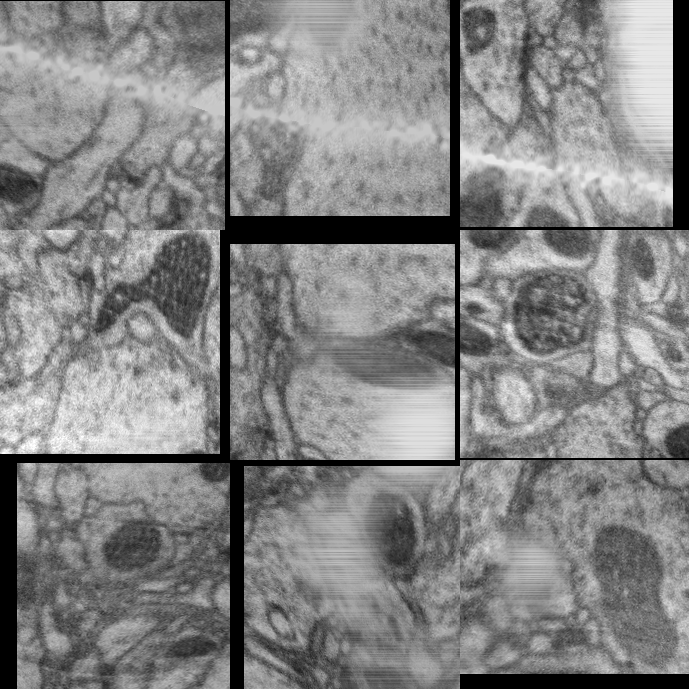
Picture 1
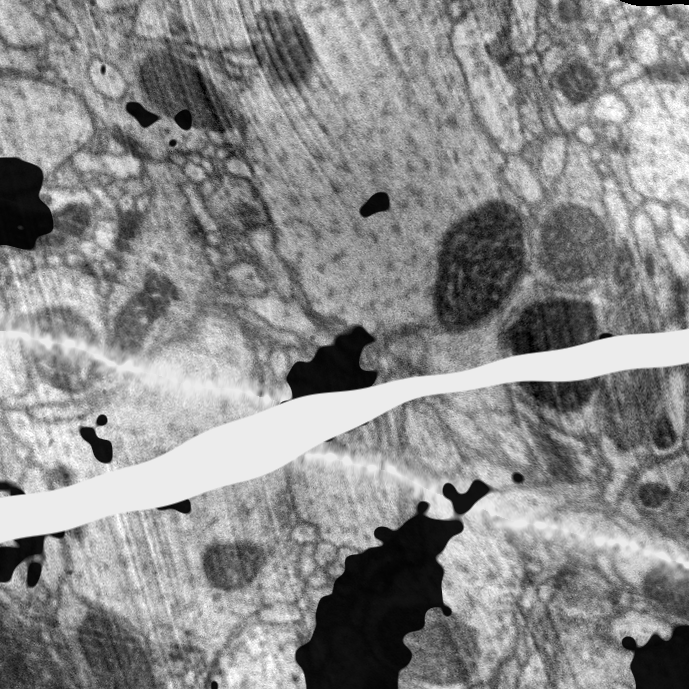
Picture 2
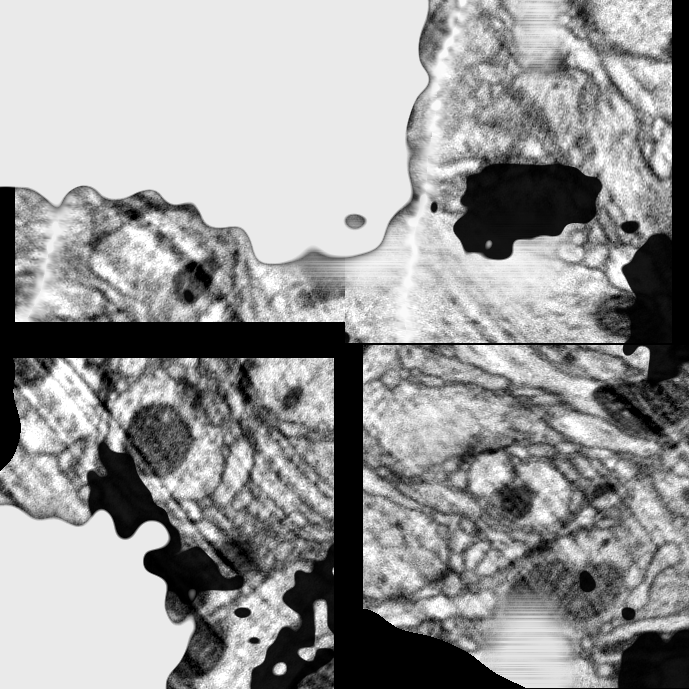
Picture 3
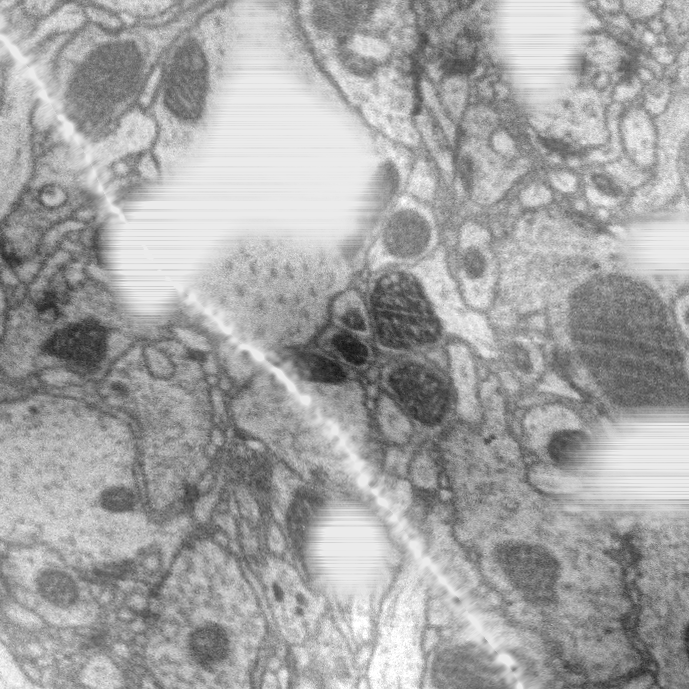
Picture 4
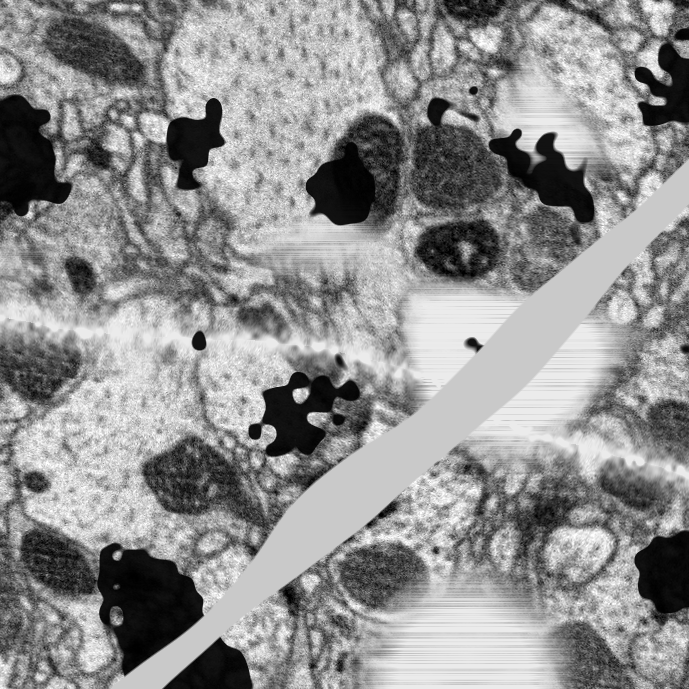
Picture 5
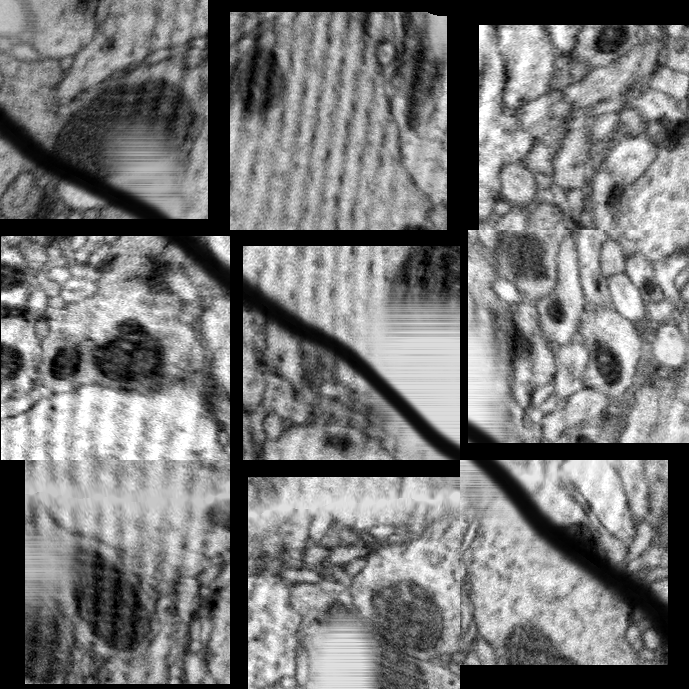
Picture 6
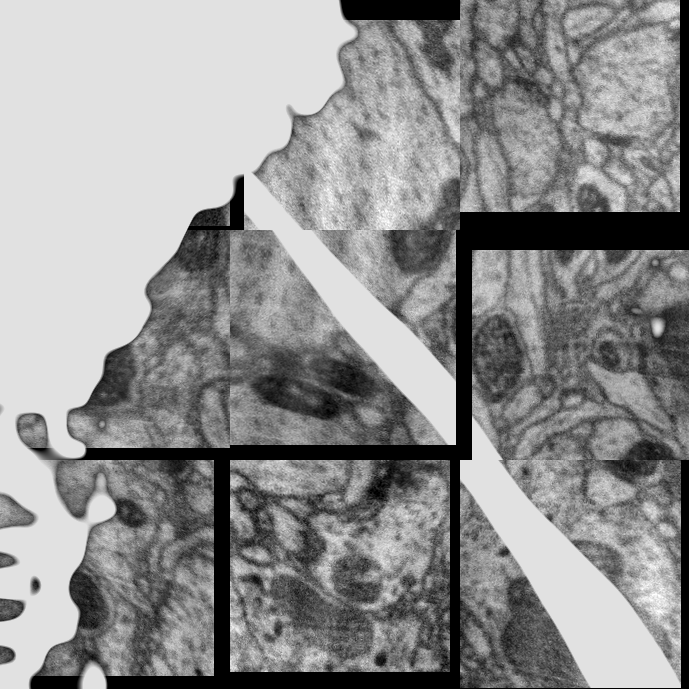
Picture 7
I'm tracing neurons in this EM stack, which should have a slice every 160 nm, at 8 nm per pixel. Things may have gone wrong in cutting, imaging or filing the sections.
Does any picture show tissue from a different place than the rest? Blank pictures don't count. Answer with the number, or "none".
none

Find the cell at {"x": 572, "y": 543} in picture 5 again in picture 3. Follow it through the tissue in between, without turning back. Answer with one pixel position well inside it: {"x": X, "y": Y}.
{"x": 491, "y": 471}

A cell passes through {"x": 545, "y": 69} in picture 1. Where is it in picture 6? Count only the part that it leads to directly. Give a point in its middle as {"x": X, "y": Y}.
{"x": 518, "y": 189}

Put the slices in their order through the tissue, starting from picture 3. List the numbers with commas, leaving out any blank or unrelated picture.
3, 4, 1, 7, 6, 2, 5

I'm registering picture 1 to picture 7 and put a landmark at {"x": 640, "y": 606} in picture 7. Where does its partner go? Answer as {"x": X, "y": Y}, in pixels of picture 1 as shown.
{"x": 663, "y": 610}

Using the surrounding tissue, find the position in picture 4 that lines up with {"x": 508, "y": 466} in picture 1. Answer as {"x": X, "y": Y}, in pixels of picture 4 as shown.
{"x": 398, "y": 480}

